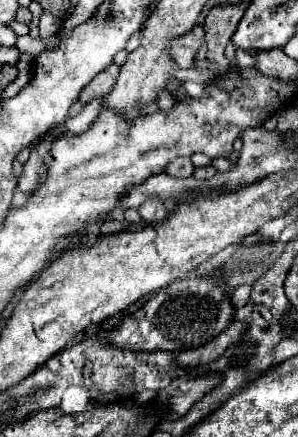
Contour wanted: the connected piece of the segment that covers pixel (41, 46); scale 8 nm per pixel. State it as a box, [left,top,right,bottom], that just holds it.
[18,35,58,59]

